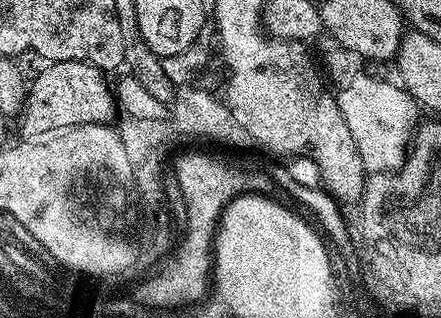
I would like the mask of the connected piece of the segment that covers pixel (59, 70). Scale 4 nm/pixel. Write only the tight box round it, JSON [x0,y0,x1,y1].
[18,61,118,138]

